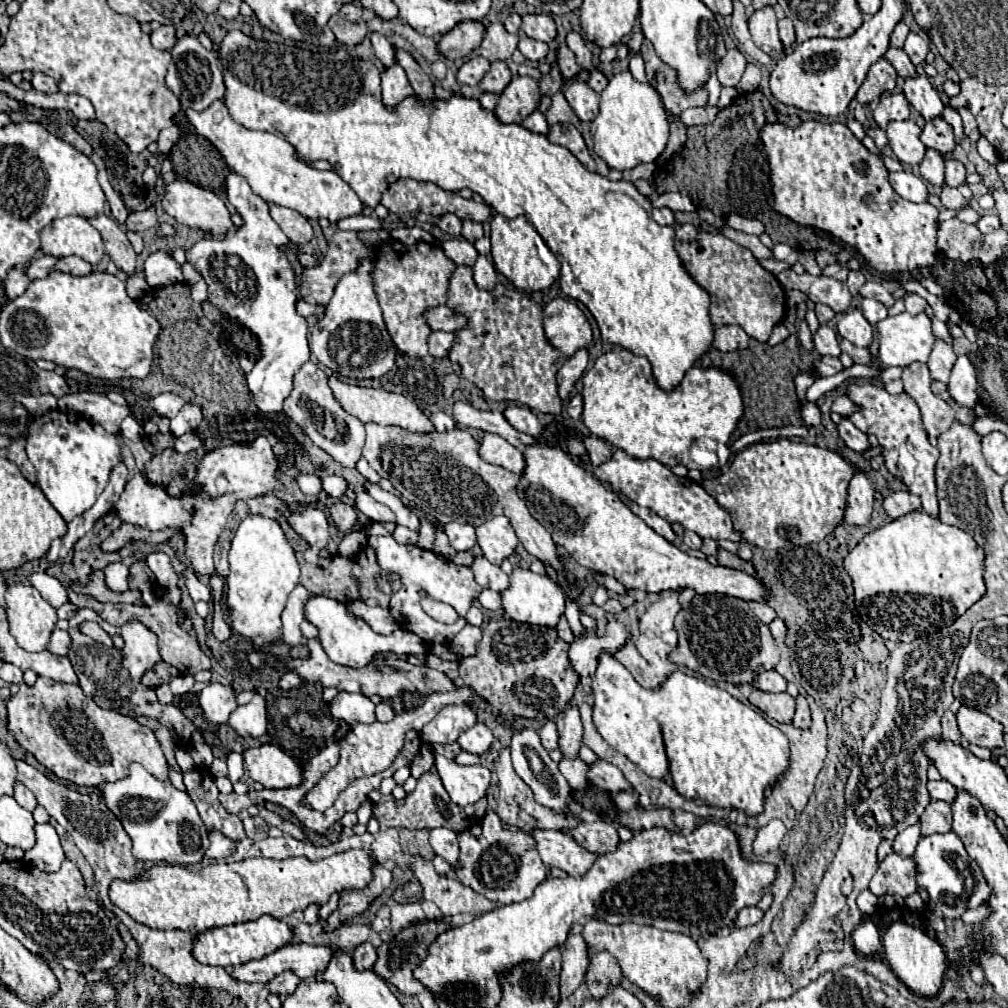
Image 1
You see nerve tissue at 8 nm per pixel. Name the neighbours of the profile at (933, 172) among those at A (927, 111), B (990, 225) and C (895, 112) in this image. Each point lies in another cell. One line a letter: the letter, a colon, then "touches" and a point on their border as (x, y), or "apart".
A: apart
B: apart
C: apart

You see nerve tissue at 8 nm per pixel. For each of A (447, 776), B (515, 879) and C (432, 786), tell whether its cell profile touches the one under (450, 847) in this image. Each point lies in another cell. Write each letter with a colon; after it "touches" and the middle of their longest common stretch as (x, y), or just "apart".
A: apart
B: touches (459, 851)
C: touches (446, 828)

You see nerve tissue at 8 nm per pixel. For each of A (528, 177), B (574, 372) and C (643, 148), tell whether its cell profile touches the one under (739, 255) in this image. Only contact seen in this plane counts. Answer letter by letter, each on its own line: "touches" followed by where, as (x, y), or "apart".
A: touches (694, 282)
B: apart
C: apart

